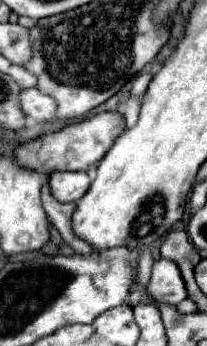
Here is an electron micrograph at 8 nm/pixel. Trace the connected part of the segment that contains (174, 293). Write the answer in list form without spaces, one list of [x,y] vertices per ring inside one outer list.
[[[169,259],[155,261],[147,291],[149,291],[149,297],[157,303],[177,305],[183,299],[187,299],[185,281],[181,277],[181,271],[177,269],[177,263]]]

